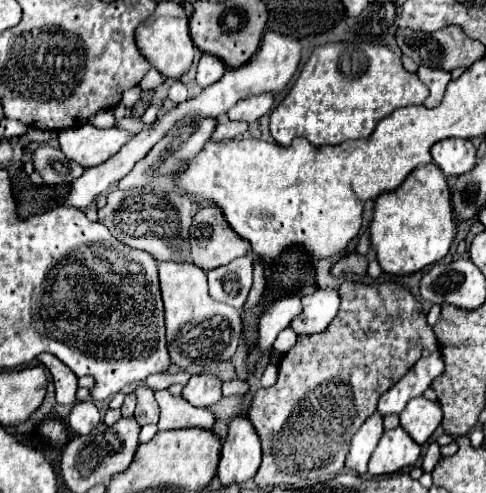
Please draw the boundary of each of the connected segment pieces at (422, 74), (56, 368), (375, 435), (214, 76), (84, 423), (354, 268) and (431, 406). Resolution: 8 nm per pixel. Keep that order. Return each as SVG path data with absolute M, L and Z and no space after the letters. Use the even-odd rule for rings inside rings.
M420 66L416 74L418 74L418 78L428 86L428 90L430 90L430 96L426 98L424 106L426 106L426 108L436 108L436 106L442 102L444 90L446 90L446 86L448 86L448 82L450 82L450 72L440 70L440 68L432 70L432 68L428 68L428 66Z
M48 352L40 354L38 360L50 370L50 374L54 378L58 404L74 404L76 402L76 390L78 390L78 378L74 376L74 372L70 368L64 368L64 364Z
M374 412L372 416L368 416L368 420L360 426L360 430L356 432L356 436L352 438L348 456L346 456L346 468L358 472L360 476L364 476L368 472L368 460L374 452L374 448L378 446L378 440L382 438L384 428L382 428L382 416L378 412Z
M202 54L200 62L198 62L196 80L198 80L198 84L202 88L208 88L216 80L220 80L224 72L226 72L226 64L218 56L214 56L214 54Z
M92 400L76 402L72 406L72 412L68 416L68 426L76 434L90 434L98 424L100 424L100 414L98 414L98 408L94 406Z
M350 252L346 256L342 256L334 268L332 268L332 274L336 278L344 276L344 274L356 274L356 276L364 276L368 270L368 258L358 254L358 252Z
M424 396L412 398L400 412L400 426L410 434L416 444L424 444L442 422L442 408Z

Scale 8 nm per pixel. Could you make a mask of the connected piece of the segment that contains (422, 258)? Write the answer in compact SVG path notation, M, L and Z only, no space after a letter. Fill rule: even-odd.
M434 164L416 168L400 184L400 188L396 188L394 192L384 192L376 200L374 218L370 222L370 240L372 240L372 248L376 250L376 260L380 262L382 270L388 274L398 274L398 276L412 274L430 264L436 264L448 254L454 236L456 236L456 220L452 212L450 188L448 188L444 172L440 172L440 168L436 168Z

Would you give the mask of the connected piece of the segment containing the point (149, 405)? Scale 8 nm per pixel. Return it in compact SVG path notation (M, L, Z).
M146 386L138 388L136 390L137 405L134 416L136 416L136 422L140 426L144 424L150 424L150 422L158 422L158 404L154 398L154 391Z

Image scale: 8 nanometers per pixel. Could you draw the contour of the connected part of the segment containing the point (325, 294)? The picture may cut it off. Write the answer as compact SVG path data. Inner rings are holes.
M336 288L316 290L302 298L304 310L302 314L290 324L296 334L314 334L324 330L330 320L336 316L340 306L340 296Z

